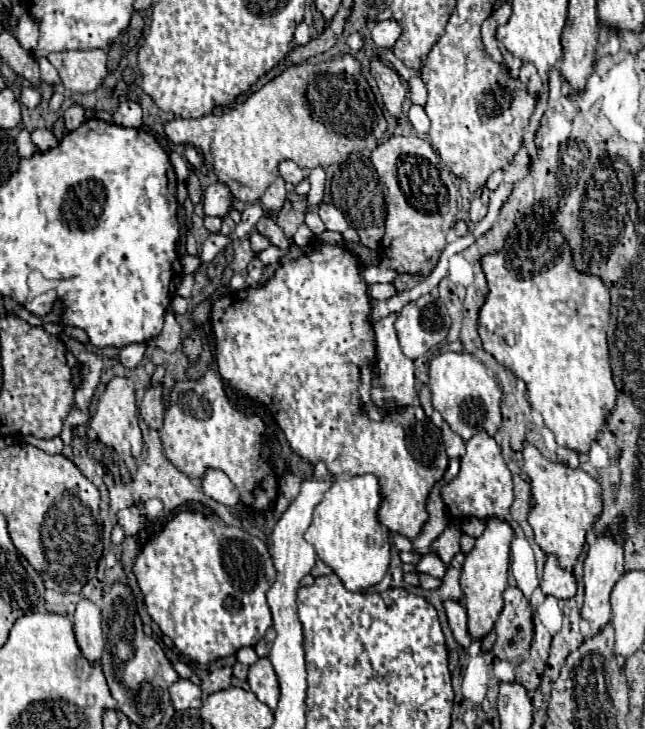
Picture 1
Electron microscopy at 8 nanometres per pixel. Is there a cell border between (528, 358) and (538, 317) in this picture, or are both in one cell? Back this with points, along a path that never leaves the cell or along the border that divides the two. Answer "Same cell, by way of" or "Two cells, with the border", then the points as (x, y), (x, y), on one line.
Same cell, by way of (523, 345)

